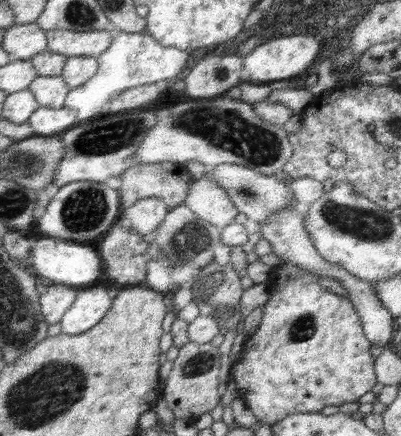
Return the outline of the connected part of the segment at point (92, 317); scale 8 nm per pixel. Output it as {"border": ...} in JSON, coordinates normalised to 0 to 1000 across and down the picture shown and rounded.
{"border":[[[252,658],[192,672],[187,693],[147,739],[155,764],[187,771],[242,745],[277,706],[282,677],[292,677],[292,667],[267,672],[267,663],[252,663]]]}

